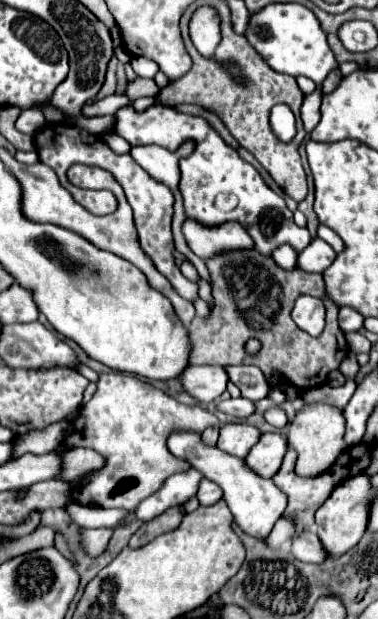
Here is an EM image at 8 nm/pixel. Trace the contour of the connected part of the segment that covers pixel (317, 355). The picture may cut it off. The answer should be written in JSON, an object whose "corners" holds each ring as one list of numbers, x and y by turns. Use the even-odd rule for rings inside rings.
{"corners":[[229,250,205,260,211,276,211,296,213,306,207,318,195,318,189,324,191,336,191,364,243,364,247,358,249,364,259,366,267,378,273,370,279,370,281,376,295,388,305,390,327,380,331,370,337,370,343,362,347,350,347,340,343,330,337,324,339,308,325,292,325,282,321,274,303,272,301,268,285,270,275,264,271,256,263,256,255,250],[259,294,263,300,259,300],[301,294,317,296,325,302,327,324,319,338,313,338,299,330,291,320,293,302],[273,296,273,300,269,300],[257,338,261,350,257,354,247,354,245,342]]}

